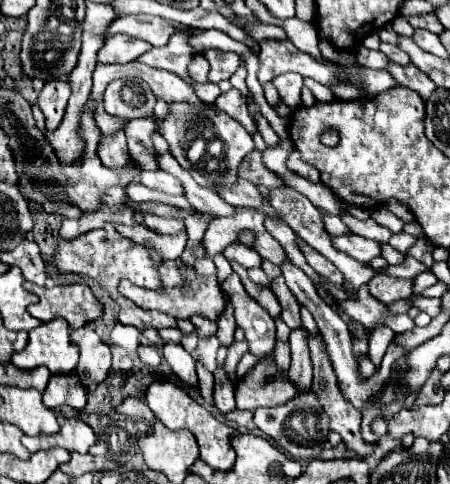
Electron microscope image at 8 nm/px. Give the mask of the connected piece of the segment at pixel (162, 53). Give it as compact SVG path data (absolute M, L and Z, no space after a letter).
M175 33L165 47L147 51L147 53L141 55L139 61L149 65L149 67L167 69L167 71L179 75L183 81L191 83L189 73L187 73L187 65L193 59L189 39L191 39L191 35L187 35L187 33Z

